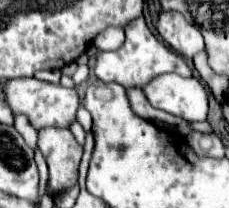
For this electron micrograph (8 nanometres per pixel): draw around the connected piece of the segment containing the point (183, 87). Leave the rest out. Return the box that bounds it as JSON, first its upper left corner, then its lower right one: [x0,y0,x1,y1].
[144,73,208,123]

